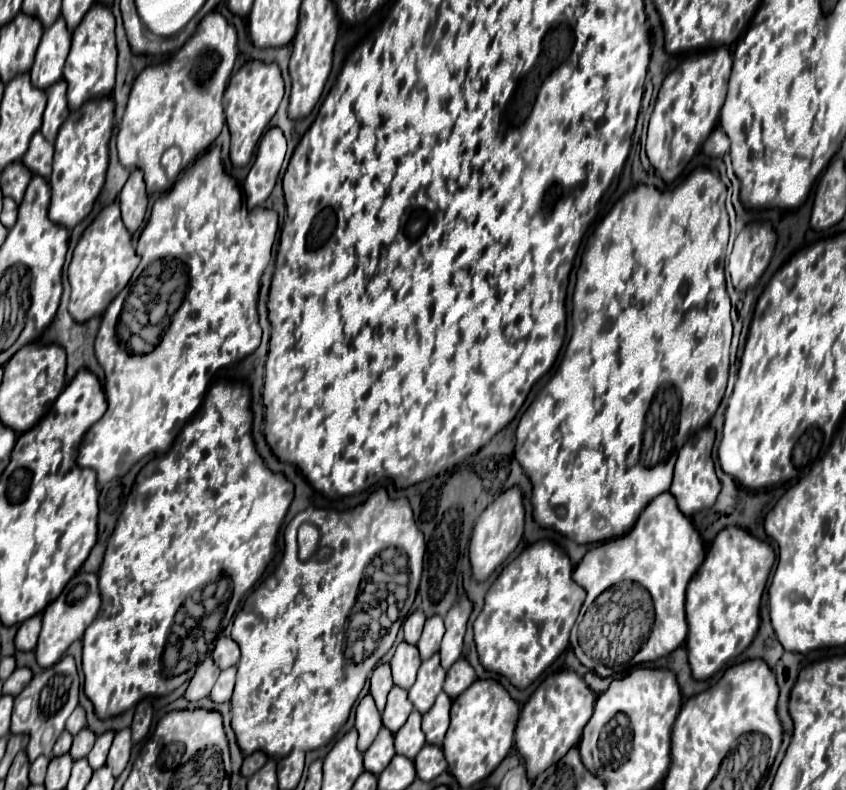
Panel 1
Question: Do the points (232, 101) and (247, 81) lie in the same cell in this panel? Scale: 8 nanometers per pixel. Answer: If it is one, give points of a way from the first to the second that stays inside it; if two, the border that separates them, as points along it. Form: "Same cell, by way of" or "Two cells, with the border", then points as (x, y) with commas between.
Same cell, by way of (241, 91)

